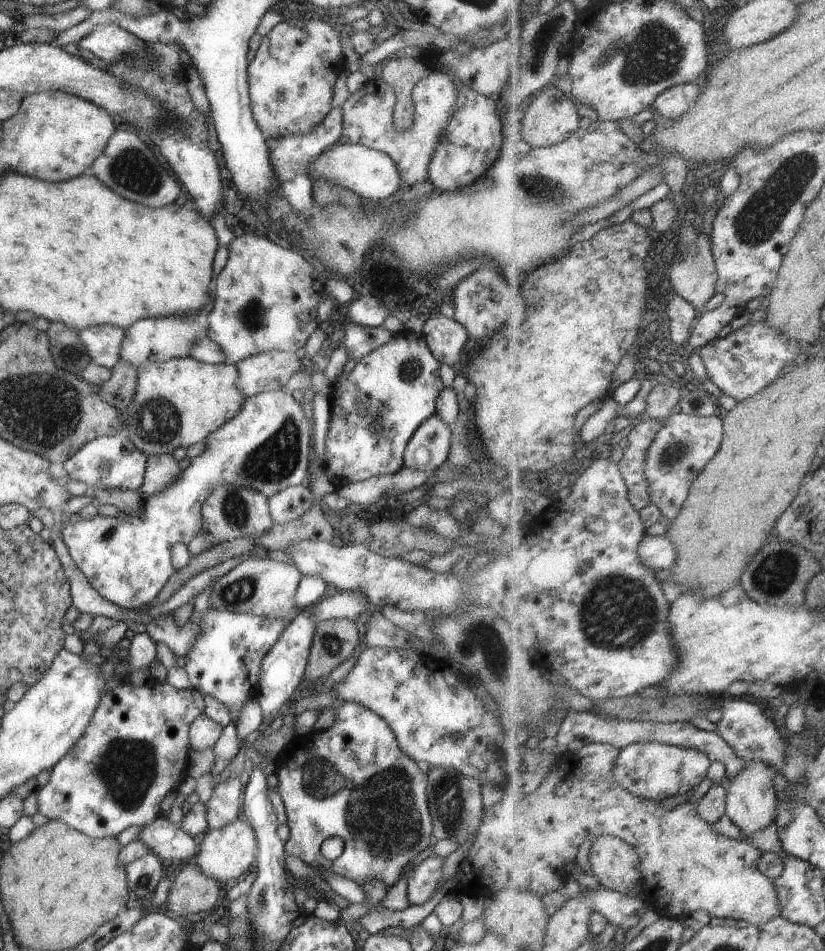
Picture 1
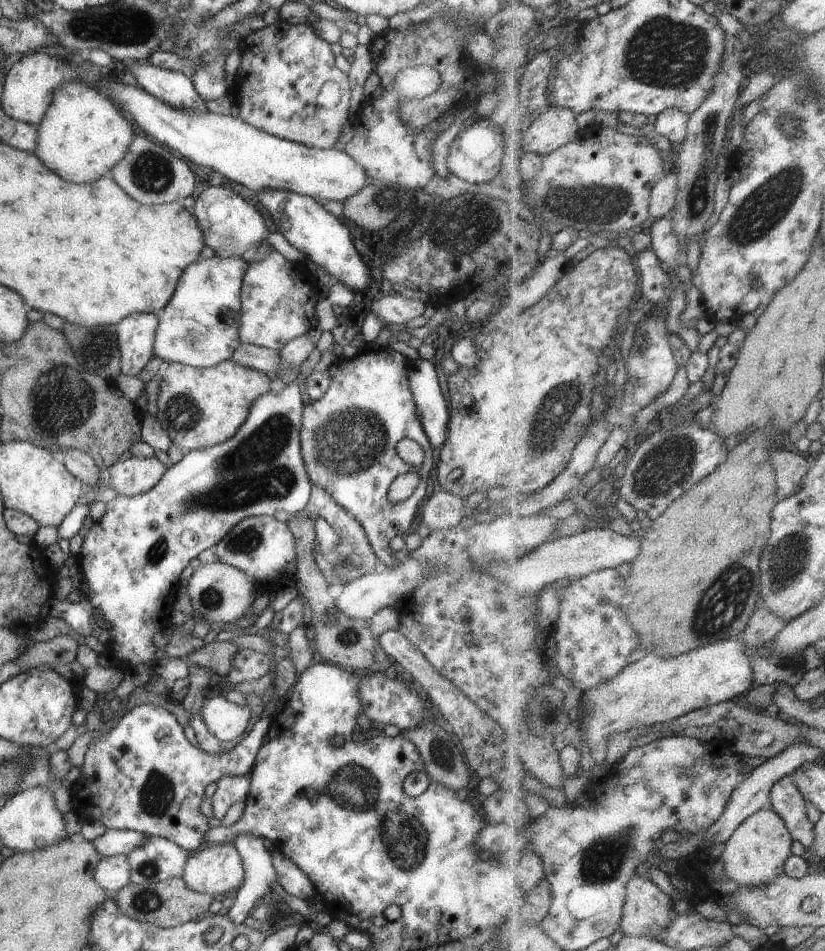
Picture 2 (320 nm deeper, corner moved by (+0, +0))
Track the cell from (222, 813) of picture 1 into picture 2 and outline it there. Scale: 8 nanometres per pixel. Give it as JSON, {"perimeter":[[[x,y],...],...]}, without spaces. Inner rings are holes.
{"perimeter":[[[240,831],[231,845],[243,862],[244,876],[239,888],[232,893],[235,901],[226,916],[231,924],[241,924],[260,901],[270,898],[271,884],[277,883],[277,878],[271,866],[270,852],[261,836]]]}

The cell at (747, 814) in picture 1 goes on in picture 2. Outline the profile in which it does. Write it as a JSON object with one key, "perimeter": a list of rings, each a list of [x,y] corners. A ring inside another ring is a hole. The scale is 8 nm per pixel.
{"perimeter":[[[763,808],[756,814],[749,816],[725,843],[721,856],[718,858],[723,863],[723,871],[731,880],[735,880],[739,886],[755,888],[779,879],[786,872],[787,860],[792,856],[791,844],[794,838],[786,822],[774,808]]]}

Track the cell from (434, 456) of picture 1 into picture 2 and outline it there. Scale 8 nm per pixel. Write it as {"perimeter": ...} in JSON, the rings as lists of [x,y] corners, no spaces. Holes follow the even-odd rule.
{"perimeter":[[[418,359],[407,374],[409,390],[413,392],[417,417],[429,446],[441,447],[445,440],[449,414],[441,388],[430,360]]]}

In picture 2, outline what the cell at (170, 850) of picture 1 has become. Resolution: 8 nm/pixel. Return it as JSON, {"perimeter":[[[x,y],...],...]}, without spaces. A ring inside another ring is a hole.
{"perimeter":[[[107,829],[104,834],[92,840],[92,842],[101,857],[106,858],[113,855],[127,856],[133,848],[143,844],[145,838],[147,838],[145,834],[130,829]]]}

